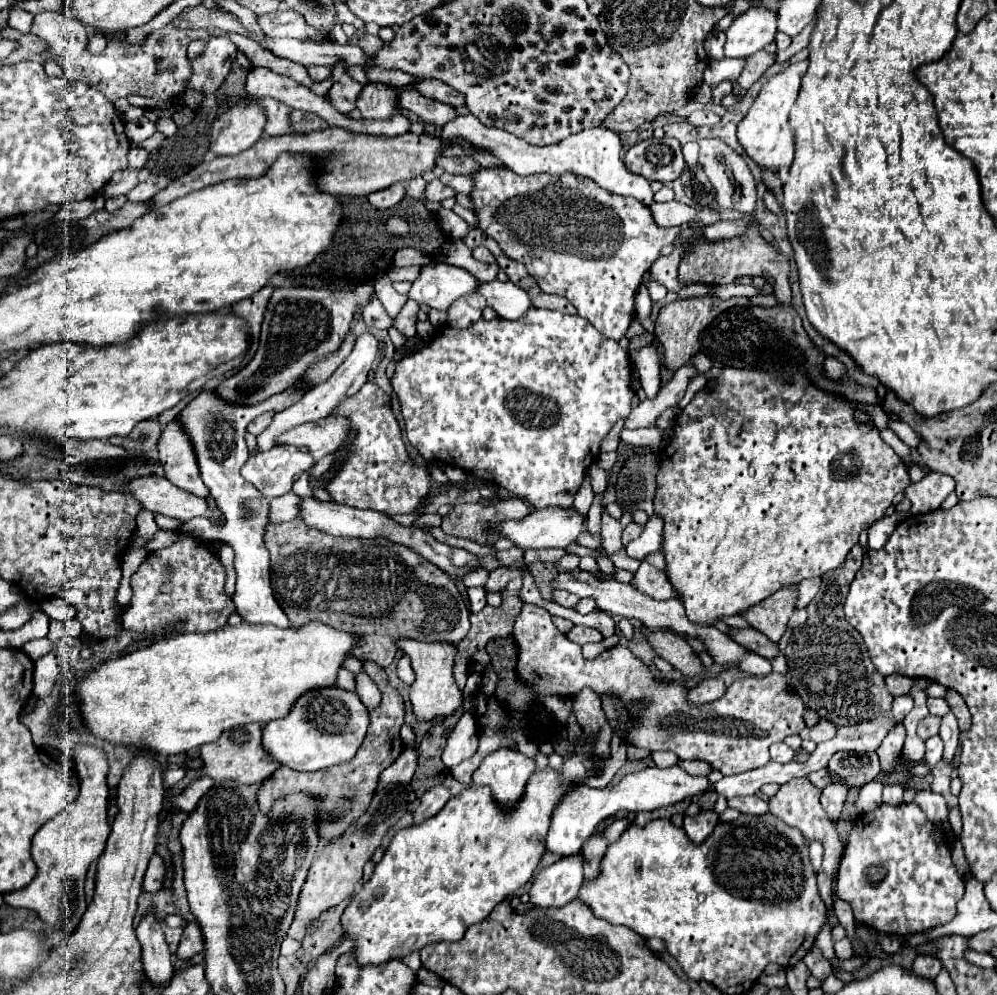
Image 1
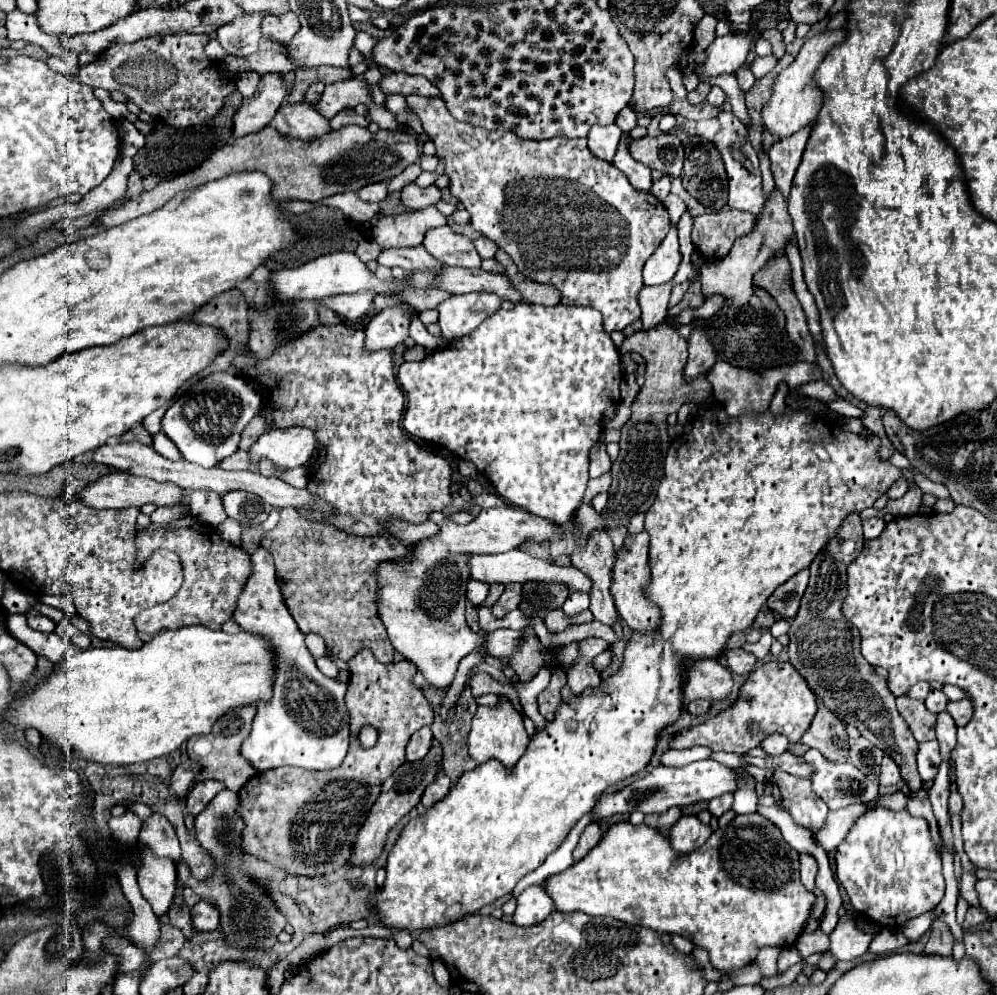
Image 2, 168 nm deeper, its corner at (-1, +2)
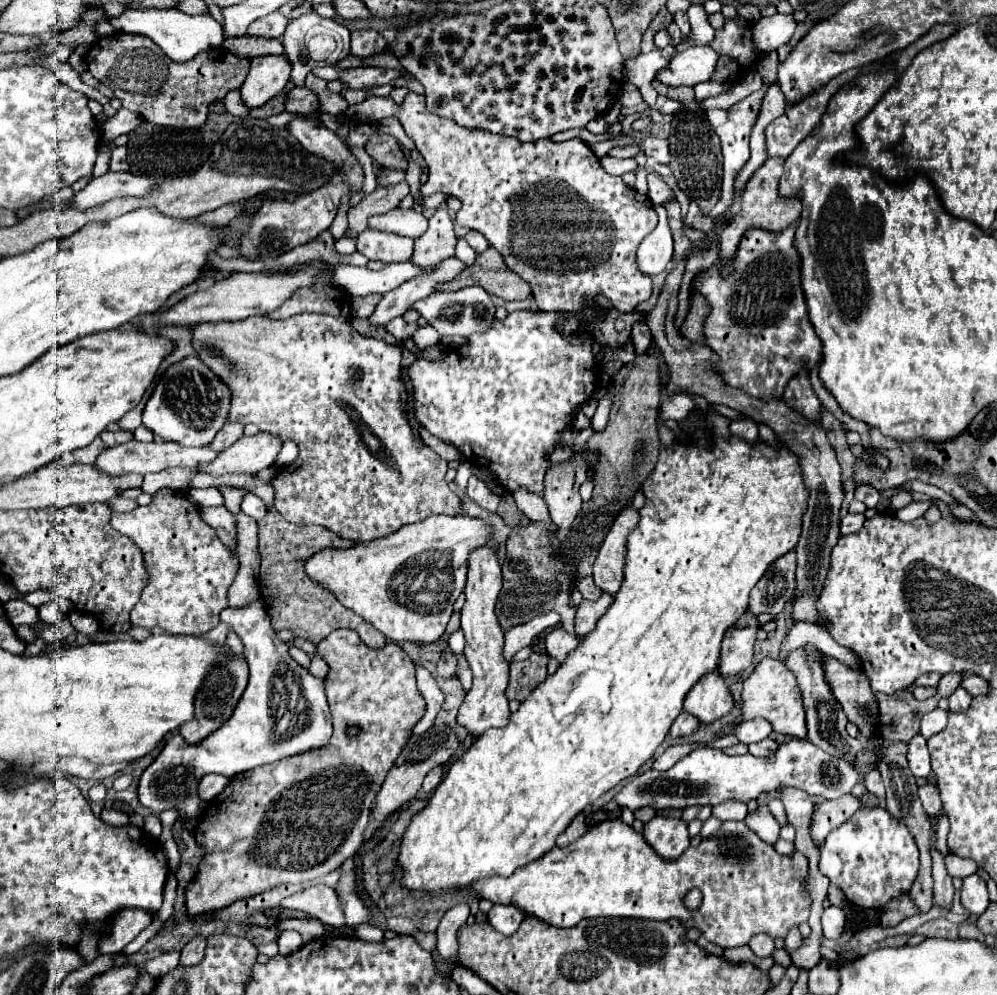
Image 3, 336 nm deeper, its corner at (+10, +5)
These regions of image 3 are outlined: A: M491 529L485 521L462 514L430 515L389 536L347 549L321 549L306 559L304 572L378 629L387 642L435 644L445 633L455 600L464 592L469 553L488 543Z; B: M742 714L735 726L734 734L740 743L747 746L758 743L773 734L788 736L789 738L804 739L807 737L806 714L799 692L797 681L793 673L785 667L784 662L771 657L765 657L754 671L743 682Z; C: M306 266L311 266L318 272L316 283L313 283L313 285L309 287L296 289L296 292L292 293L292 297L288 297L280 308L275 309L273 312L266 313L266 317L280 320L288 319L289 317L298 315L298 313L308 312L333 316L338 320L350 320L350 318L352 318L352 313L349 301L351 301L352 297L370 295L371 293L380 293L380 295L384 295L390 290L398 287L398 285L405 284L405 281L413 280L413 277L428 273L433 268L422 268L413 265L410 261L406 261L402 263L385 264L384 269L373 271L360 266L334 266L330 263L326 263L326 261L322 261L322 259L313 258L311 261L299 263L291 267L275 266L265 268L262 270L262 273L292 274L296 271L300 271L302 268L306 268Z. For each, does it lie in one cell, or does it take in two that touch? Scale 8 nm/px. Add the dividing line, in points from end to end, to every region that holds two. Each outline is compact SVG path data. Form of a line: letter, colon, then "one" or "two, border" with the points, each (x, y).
A: one
B: two, border (739, 721), (747, 720), (754, 716), (762, 716), (771, 725), (774, 732)
C: two, border (334, 266), (331, 283), (342, 288), (351, 297)

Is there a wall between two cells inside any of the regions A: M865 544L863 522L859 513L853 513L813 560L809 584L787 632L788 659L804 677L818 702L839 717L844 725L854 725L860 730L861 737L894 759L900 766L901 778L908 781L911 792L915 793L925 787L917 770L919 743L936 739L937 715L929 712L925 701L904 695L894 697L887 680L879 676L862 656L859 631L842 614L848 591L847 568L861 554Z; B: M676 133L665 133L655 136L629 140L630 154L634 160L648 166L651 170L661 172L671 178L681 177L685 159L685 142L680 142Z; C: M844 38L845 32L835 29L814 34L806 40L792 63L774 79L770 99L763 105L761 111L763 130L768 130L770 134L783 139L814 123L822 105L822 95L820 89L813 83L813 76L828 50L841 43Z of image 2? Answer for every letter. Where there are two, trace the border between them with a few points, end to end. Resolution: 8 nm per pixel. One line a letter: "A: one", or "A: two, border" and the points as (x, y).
A: two, border (896, 697), (897, 710), (913, 737), (919, 742)
B: one
C: one

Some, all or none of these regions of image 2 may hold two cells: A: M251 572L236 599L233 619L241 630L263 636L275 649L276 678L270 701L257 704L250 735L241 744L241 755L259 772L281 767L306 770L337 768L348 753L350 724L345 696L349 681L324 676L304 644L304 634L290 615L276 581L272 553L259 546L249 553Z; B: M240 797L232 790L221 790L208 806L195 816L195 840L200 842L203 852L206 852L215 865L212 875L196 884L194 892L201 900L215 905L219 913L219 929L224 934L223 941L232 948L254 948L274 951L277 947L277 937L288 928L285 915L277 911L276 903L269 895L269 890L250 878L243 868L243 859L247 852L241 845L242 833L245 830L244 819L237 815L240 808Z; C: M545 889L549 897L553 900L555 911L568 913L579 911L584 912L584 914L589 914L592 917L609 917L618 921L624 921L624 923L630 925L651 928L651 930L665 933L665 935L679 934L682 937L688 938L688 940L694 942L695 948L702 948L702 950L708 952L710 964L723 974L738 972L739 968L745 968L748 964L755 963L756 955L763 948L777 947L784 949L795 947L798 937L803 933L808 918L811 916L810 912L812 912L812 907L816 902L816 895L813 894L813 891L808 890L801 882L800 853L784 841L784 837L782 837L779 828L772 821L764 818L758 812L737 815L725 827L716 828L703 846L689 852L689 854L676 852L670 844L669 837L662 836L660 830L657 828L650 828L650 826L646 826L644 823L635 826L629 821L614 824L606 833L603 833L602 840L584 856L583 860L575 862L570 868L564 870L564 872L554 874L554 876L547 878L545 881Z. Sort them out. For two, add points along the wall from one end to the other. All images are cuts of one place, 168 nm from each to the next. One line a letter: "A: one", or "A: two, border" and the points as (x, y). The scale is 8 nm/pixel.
A: one
B: one
C: one

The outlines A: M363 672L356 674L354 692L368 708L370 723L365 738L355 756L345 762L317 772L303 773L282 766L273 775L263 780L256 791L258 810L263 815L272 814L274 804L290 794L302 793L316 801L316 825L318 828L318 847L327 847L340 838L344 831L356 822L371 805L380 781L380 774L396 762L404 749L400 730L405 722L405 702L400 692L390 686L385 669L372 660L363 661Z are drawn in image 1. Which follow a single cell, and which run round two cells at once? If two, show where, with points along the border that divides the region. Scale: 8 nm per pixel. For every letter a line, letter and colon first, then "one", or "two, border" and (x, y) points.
A: two, border (363, 671), (377, 686), (381, 696), (380, 702), (375, 707), (370, 706), (368, 708)

